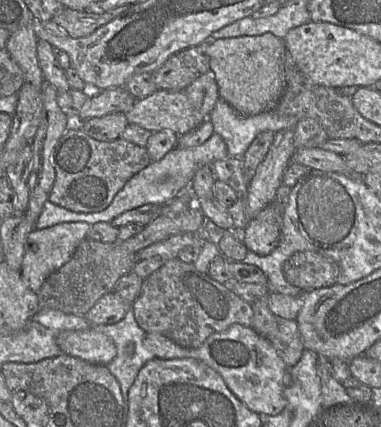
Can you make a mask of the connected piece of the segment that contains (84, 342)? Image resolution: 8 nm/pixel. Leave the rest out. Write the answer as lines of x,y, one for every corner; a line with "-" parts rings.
93,329
63,331
56,342
64,354
94,364
107,365
117,354
114,341

